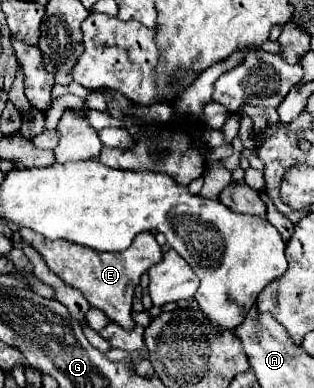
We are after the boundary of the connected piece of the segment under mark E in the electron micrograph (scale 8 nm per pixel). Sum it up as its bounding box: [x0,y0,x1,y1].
[19,228,163,328]

